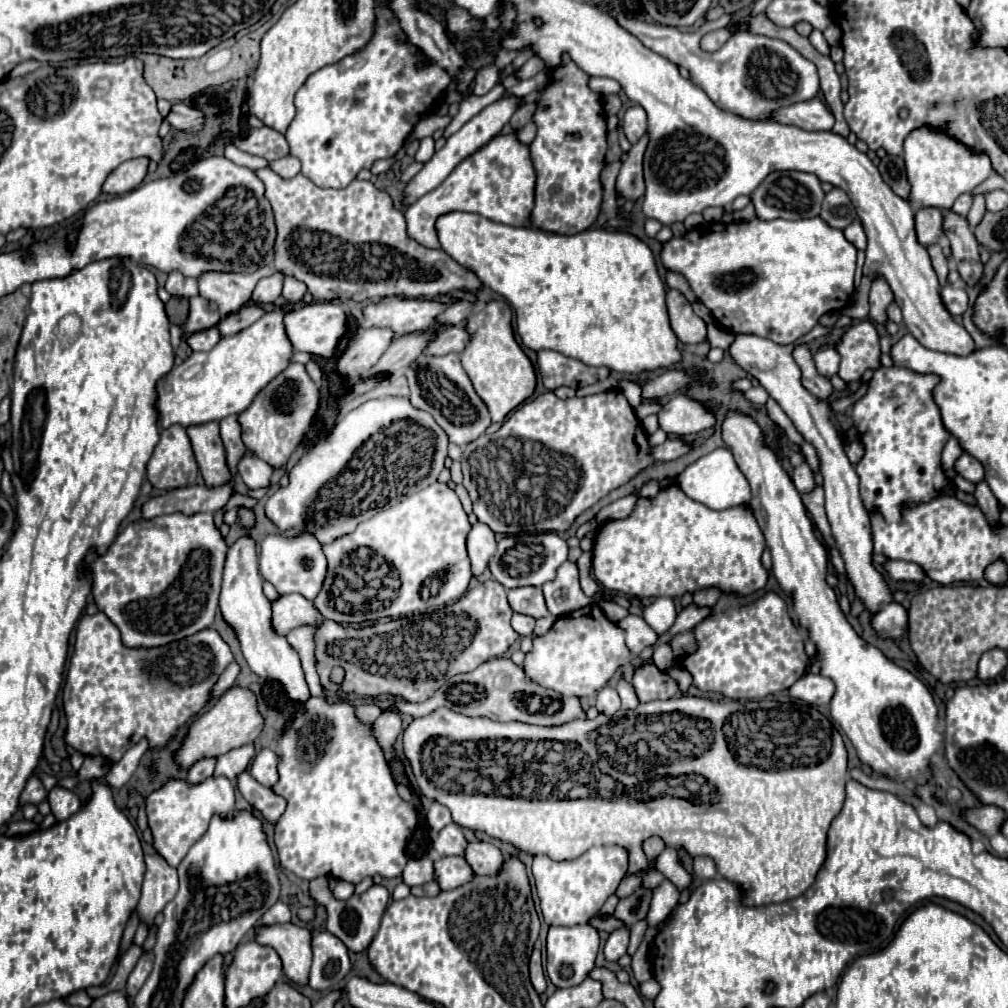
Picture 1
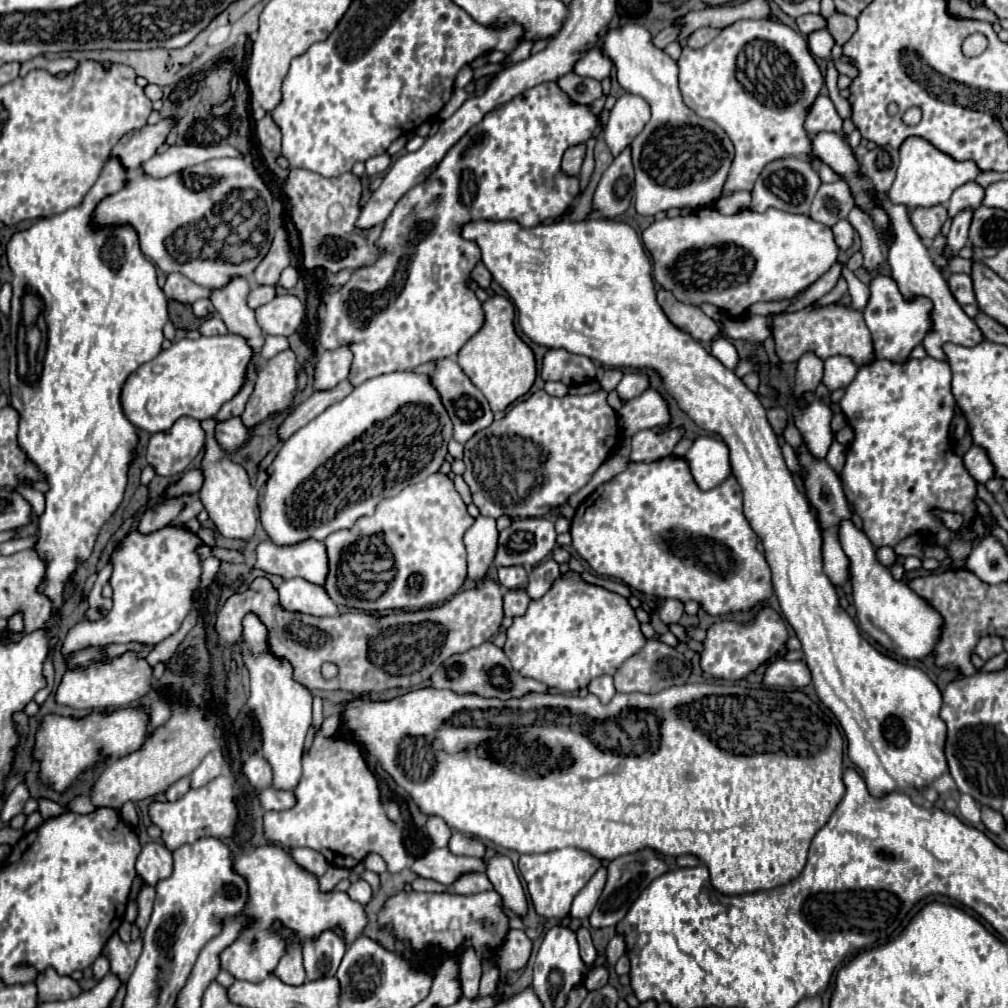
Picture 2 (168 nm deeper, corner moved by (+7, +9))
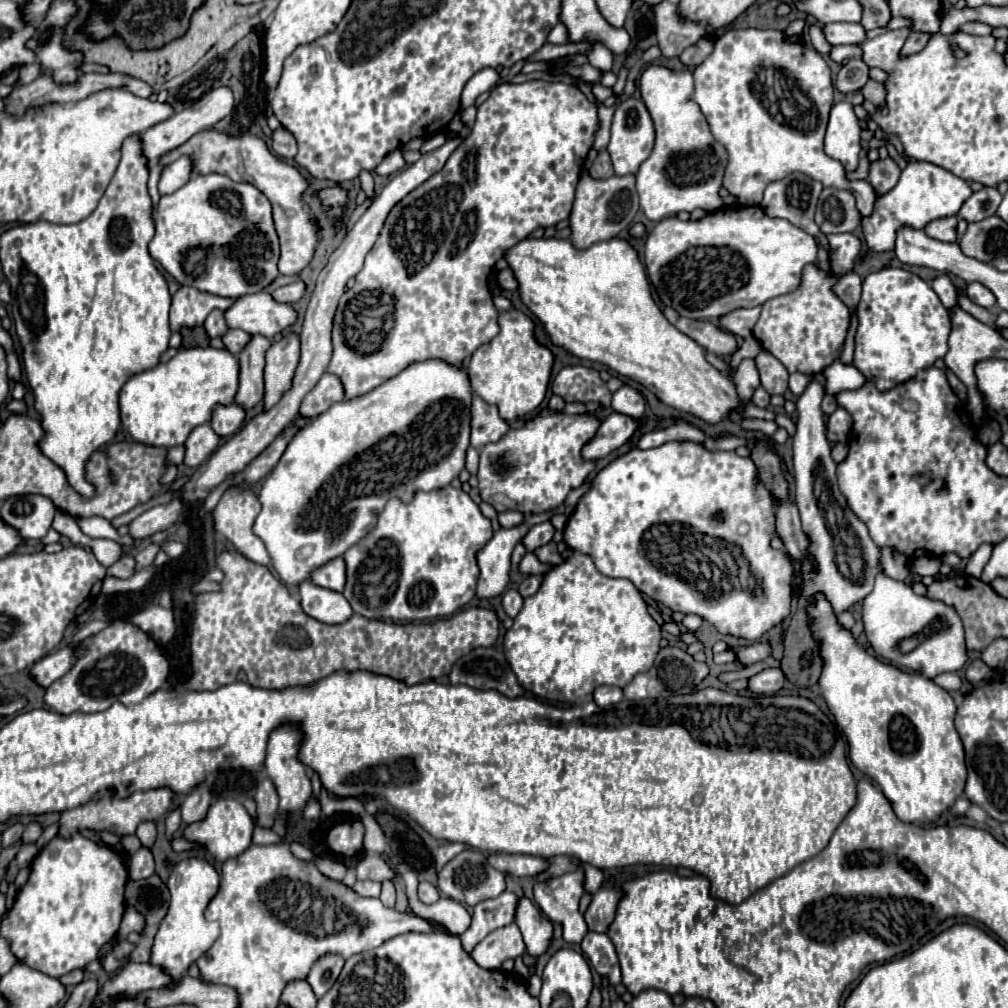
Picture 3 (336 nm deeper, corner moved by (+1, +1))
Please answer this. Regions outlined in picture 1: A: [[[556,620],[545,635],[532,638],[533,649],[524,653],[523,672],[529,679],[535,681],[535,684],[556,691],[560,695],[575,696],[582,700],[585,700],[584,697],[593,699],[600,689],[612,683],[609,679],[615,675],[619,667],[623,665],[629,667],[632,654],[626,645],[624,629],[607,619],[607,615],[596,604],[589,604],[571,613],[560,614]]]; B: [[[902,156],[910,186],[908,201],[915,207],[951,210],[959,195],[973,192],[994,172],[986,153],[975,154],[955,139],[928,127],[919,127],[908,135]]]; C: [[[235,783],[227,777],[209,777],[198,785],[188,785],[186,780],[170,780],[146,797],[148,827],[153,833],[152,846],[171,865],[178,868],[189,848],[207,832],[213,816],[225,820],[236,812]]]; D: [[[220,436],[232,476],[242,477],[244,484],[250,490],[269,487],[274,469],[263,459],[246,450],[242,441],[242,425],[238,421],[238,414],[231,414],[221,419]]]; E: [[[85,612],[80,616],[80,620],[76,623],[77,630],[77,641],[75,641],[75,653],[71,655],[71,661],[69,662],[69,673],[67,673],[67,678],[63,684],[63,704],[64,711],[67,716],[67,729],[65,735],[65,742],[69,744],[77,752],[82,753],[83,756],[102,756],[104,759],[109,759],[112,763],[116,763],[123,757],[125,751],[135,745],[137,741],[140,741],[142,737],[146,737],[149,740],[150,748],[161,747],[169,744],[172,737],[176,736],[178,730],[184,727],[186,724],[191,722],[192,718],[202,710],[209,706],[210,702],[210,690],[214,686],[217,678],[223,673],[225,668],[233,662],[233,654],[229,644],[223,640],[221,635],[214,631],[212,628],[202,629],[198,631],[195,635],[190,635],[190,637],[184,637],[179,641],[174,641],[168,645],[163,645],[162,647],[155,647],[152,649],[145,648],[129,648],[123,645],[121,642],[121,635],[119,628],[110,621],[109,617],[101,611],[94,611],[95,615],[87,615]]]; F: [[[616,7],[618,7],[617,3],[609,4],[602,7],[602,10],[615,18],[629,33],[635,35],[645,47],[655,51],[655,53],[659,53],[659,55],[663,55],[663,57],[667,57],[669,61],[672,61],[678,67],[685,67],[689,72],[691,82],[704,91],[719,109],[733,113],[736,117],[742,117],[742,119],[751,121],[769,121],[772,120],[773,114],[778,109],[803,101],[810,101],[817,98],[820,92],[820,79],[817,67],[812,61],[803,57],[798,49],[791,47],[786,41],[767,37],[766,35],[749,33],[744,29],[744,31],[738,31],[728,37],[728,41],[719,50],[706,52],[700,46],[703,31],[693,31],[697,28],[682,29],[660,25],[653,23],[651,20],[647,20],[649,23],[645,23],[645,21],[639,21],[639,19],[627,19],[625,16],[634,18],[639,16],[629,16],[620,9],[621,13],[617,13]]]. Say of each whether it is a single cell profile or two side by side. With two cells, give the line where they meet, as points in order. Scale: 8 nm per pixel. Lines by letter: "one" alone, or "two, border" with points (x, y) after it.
A: one
B: one
C: one
D: two, border (246, 450), (235, 463), (237, 474)
E: one
F: one

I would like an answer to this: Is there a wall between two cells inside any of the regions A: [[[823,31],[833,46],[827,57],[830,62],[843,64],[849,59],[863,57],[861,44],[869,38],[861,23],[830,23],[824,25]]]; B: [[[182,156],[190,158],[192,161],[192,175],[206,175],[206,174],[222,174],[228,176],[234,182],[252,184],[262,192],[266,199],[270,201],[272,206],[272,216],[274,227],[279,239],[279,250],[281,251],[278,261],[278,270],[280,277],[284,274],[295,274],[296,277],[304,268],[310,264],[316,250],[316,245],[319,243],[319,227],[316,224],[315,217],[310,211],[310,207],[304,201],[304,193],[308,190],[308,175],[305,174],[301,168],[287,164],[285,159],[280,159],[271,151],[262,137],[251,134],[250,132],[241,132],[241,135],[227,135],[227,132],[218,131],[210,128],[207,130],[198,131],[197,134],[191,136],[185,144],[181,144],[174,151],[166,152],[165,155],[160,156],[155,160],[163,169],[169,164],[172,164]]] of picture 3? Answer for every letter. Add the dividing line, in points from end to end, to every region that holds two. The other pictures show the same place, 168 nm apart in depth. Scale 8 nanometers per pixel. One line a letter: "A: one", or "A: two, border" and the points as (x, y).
A: two, border (860, 45), (839, 44), (833, 47)
B: one

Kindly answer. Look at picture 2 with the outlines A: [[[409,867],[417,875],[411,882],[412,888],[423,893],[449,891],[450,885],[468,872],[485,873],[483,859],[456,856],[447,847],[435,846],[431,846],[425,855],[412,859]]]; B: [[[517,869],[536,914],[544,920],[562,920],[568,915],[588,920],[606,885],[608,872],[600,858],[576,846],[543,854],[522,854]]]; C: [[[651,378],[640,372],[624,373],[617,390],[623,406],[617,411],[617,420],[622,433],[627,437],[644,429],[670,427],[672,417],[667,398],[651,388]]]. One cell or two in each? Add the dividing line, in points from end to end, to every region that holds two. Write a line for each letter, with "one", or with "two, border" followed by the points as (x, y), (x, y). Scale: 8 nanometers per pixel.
A: two, border (417, 877), (435, 879), (448, 887)
B: two, border (601, 865), (573, 898), (569, 915)
C: two, border (650, 388), (640, 395), (623, 401)

